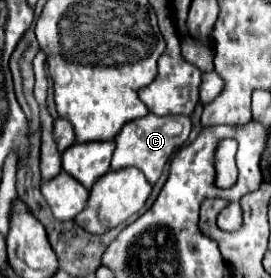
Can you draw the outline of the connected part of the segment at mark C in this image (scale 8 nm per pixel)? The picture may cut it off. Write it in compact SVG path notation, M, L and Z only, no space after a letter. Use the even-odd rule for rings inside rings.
M146 115L140 119L128 121L116 137L116 151L112 157L112 169L116 171L116 169L124 169L124 167L136 167L154 185L160 179L164 165L188 139L190 129L192 129L192 123L190 123L190 117L186 117L186 115L170 115L170 117Z

